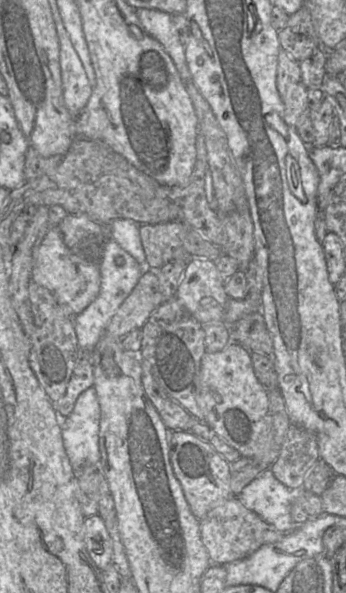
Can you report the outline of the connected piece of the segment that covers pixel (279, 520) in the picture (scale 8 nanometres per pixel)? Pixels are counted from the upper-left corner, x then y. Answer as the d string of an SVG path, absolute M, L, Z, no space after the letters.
M270 469L250 482L237 498L247 509L282 532L291 532L298 526L291 517L296 491L281 483Z

